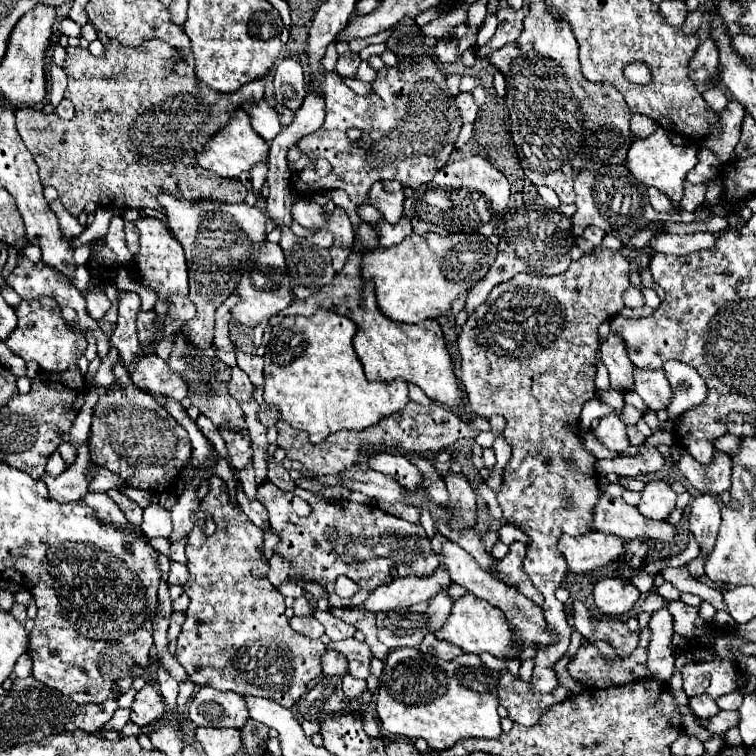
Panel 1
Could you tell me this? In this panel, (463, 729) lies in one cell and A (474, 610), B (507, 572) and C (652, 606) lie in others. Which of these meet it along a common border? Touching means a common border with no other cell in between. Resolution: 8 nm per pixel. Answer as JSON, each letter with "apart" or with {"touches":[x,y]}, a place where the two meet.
{"A":{"touches":[470,652]},"B":"apart","C":"apart"}

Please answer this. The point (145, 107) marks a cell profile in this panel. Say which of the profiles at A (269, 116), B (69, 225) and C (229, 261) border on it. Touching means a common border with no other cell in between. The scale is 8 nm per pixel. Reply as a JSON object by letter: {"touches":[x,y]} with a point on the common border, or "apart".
{"A":{"touches":[250,101]},"B":{"touches":[66,208]},"C":{"touches":[191,201]}}

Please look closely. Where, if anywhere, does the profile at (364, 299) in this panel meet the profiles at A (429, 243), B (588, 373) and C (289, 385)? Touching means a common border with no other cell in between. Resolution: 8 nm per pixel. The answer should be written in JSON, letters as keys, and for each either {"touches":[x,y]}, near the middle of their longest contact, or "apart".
{"A":{"touches":[377,303]},"B":{"touches":[461,387]},"C":{"touches":[352,342]}}

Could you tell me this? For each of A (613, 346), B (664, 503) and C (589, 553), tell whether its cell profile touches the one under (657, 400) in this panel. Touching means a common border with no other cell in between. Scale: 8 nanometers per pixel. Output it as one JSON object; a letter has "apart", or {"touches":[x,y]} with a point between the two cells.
{"A":{"touches":[632,379]},"B":"apart","C":"apart"}

